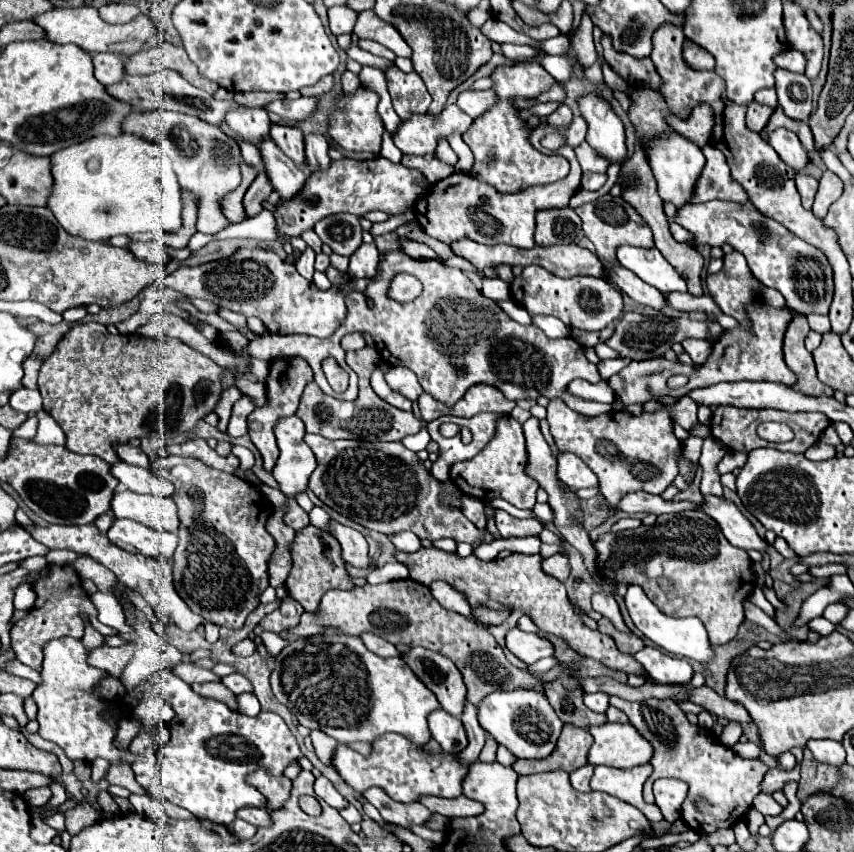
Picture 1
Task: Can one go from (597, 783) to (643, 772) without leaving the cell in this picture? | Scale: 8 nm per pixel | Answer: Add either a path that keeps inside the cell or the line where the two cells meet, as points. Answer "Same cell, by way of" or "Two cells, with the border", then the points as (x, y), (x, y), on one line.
Same cell, by way of (621, 779)

